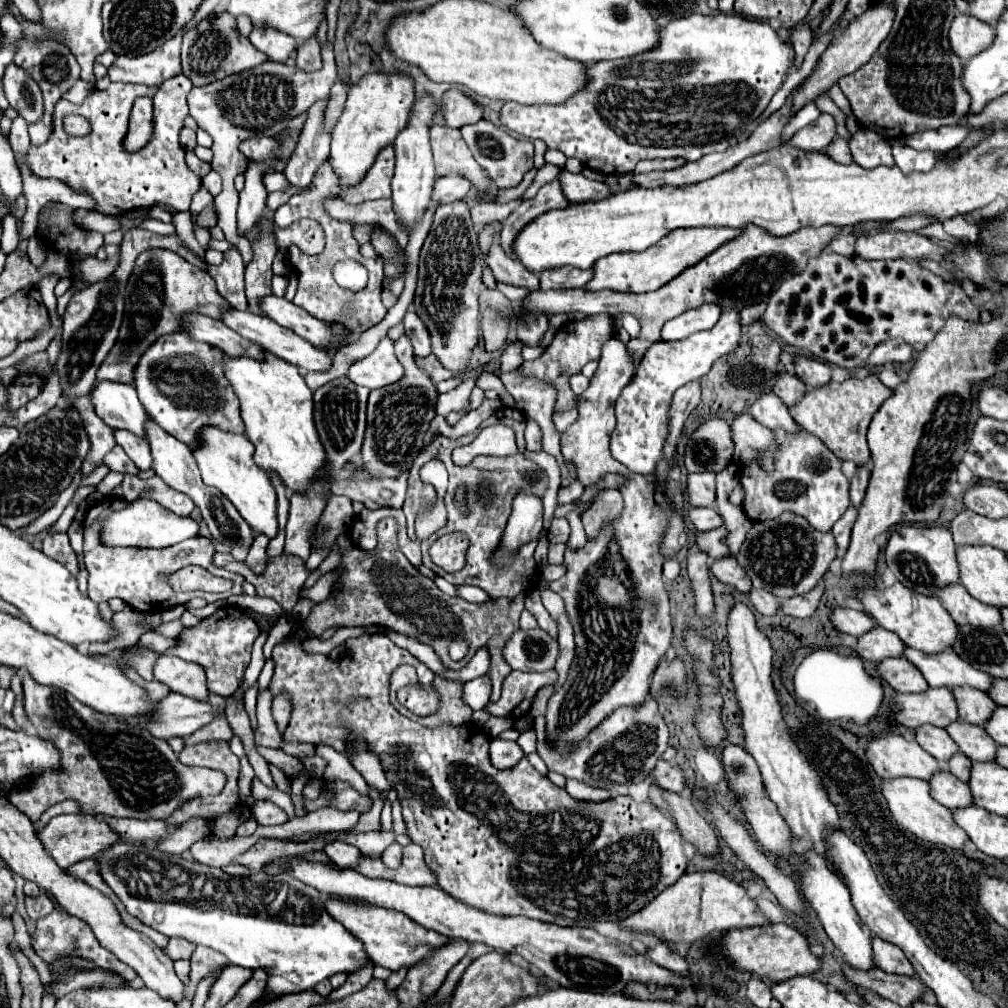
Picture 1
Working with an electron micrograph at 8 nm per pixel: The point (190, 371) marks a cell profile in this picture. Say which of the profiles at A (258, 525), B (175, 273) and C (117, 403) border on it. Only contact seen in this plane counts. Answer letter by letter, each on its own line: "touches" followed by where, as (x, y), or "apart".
A: touches (218, 428)
B: touches (147, 347)
C: touches (139, 400)

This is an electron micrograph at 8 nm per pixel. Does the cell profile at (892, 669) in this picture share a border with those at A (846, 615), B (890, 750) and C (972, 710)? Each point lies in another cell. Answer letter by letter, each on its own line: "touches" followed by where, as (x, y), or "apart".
A: apart
B: apart
C: apart

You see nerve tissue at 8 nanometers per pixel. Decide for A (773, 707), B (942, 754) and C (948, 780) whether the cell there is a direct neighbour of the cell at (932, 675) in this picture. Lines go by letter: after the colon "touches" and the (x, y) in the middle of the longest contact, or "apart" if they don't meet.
A: apart
B: apart
C: apart

